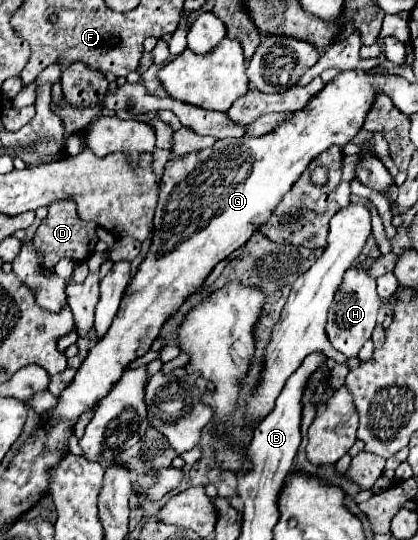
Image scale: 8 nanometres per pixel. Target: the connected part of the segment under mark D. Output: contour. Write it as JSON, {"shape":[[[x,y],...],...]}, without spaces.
{"shape":[[[56,200],[48,206],[48,216],[38,226],[32,242],[34,242],[34,246],[38,246],[38,252],[42,252],[44,266],[54,268],[56,262],[64,256],[72,258],[74,262],[86,260],[94,252],[98,236],[96,236],[96,226],[92,226],[90,222],[80,220],[76,204],[72,200]]]}

